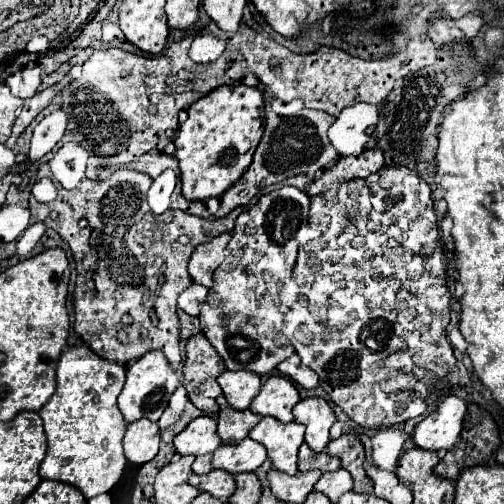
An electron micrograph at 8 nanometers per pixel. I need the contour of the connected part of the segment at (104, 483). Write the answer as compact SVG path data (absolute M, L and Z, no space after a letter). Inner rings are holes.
M65 348L57 366L57 390L39 410L47 434L47 456L41 462L41 478L73 484L89 500L109 492L127 466L123 436L127 422L117 408L117 396L125 384L125 368L107 362L91 348Z

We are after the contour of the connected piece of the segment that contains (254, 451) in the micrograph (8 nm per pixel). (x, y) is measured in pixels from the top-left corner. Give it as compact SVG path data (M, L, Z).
M245 438L239 444L221 444L213 456L213 468L221 468L231 474L255 472L267 458L263 444Z

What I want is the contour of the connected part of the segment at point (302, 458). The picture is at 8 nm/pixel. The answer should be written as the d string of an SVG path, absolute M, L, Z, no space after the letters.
M327 452L299 454L299 470L307 472L307 470L315 470L315 468L319 468L321 472L329 472L329 470L341 468L341 462L339 462L339 458L329 456Z

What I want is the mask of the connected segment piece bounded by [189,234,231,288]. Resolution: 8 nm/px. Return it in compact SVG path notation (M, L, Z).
M219 234L215 240L195 248L195 252L191 254L191 260L189 260L189 274L195 284L211 288L213 272L223 262L223 258L225 258L223 250L229 244L229 240L231 240L231 234Z

